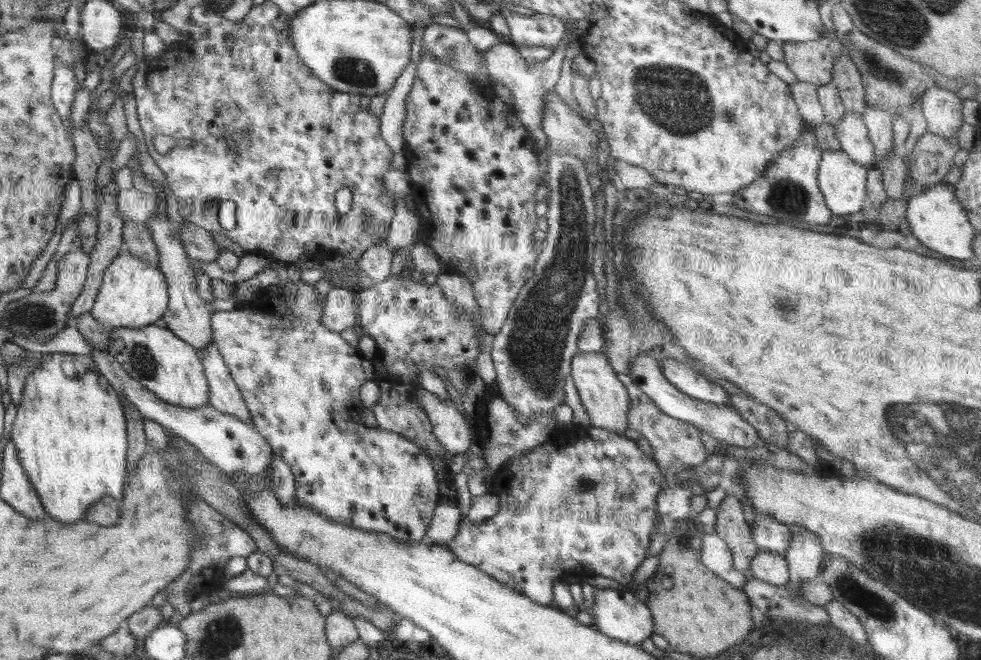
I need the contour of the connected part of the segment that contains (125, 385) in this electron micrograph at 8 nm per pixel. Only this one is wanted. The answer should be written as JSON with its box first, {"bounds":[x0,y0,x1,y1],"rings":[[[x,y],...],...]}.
{"bounds":[89,345,272,474],"rings":[[[89,345],[93,356],[91,364],[108,379],[108,382],[111,382],[112,386],[115,386],[116,390],[125,394],[143,417],[158,422],[166,431],[192,444],[208,460],[208,463],[226,473],[243,470],[249,474],[260,474],[268,470],[268,466],[272,464],[272,449],[252,425],[231,414],[216,410],[209,402],[200,408],[184,408],[168,404],[136,382],[136,379],[133,379],[106,349]]]}

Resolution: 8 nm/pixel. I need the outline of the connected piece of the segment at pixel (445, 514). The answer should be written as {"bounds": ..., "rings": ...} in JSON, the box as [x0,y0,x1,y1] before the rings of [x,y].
{"bounds":[425,504,461,544],"rings":[[[450,504],[450,507],[437,508],[433,512],[425,540],[429,544],[440,544],[441,542],[448,544],[452,538],[455,538],[460,521],[461,512],[454,504]]]}

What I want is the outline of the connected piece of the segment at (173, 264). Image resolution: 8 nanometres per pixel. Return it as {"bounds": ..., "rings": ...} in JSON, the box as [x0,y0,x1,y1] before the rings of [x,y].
{"bounds":[147,214,213,352],"rings":[[[152,214],[149,216],[147,226],[151,232],[152,240],[156,243],[159,269],[166,277],[168,285],[169,301],[162,319],[168,324],[166,327],[168,330],[191,344],[198,352],[202,352],[213,343],[212,312],[206,306],[206,299],[203,299],[197,291],[195,272],[191,267],[191,260],[182,247],[178,223],[170,221],[170,219],[157,219]]]}

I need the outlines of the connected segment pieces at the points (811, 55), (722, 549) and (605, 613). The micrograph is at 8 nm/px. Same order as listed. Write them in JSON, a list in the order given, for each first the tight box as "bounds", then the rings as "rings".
[{"bounds":[783,41,834,87],"rings":[[[822,41],[783,43],[784,62],[797,76],[798,81],[817,87],[832,82],[834,53]]]},{"bounds":[701,533,747,592],"rings":[[[702,533],[701,562],[716,576],[722,577],[728,584],[743,592],[747,579],[742,571],[734,568],[733,554],[726,541],[715,534]]]},{"bounds":[589,588,654,644],"rings":[[[597,588],[594,593],[594,604],[589,611],[594,618],[594,628],[606,636],[634,644],[640,644],[654,633],[653,616],[650,609],[630,590]]]}]

